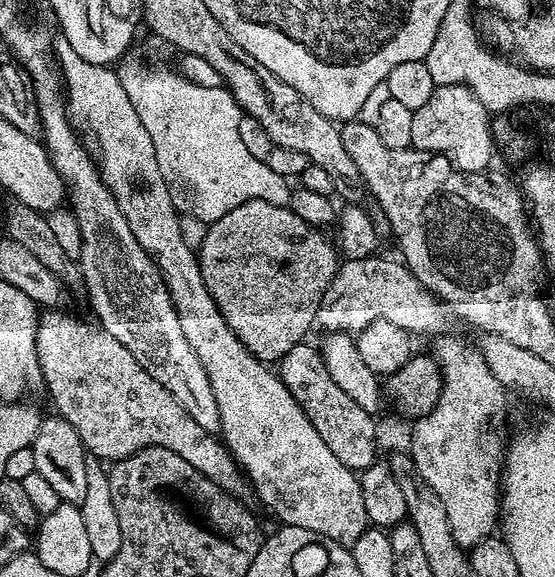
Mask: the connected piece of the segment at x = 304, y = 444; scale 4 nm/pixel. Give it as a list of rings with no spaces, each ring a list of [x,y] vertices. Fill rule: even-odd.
[[[62,35],[55,38],[54,54],[56,64],[60,68],[66,90],[68,115],[77,126],[85,125],[92,136],[91,152],[99,166],[105,187],[113,193],[120,211],[133,231],[134,238],[141,244],[156,265],[161,279],[169,291],[169,299],[173,301],[182,325],[186,340],[193,347],[195,355],[202,361],[209,376],[210,387],[213,388],[218,413],[221,416],[219,436],[227,450],[232,454],[237,466],[252,480],[260,501],[277,517],[277,522],[294,527],[306,527],[306,531],[318,531],[321,539],[334,539],[334,543],[351,547],[363,532],[370,527],[366,515],[366,503],[362,503],[359,476],[322,443],[322,435],[314,431],[314,423],[306,419],[302,407],[286,391],[279,376],[272,373],[265,362],[259,361],[226,323],[226,319],[218,311],[206,283],[202,279],[200,258],[197,250],[188,246],[184,238],[184,229],[180,226],[180,217],[176,214],[176,205],[172,202],[173,186],[162,175],[160,156],[156,153],[156,145],[150,143],[150,131],[142,127],[142,119],[138,119],[138,111],[134,111],[134,103],[130,103],[130,95],[126,95],[126,87],[122,87],[120,74],[115,68],[86,63],[74,47]]]

